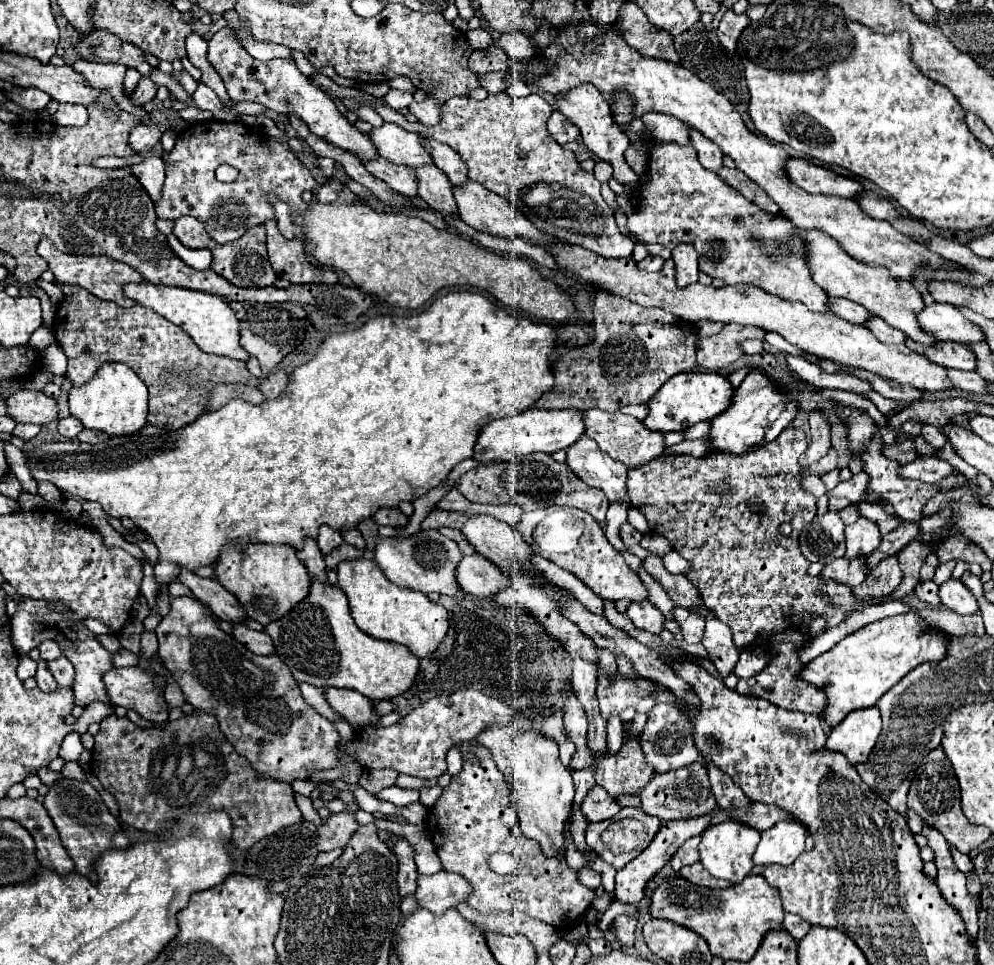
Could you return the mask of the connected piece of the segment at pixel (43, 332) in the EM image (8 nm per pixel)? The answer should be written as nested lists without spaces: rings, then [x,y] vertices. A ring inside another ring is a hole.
[[[41,325],[33,335],[31,335],[31,339],[29,339],[29,345],[33,347],[33,349],[37,349],[37,351],[43,351],[47,345],[51,345],[51,343],[55,343],[55,337],[53,337],[53,333],[49,331],[49,327],[45,327],[45,325]]]

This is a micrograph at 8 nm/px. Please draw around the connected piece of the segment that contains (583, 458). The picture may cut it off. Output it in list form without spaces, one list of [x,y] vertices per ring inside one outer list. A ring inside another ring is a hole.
[[[585,435],[567,449],[567,465],[587,485],[599,487],[611,503],[621,501],[627,493],[627,467],[599,451],[595,441]]]

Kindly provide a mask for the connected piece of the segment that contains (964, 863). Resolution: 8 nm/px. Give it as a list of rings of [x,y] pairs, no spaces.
[[[951,847],[951,853],[953,853],[953,859],[955,859],[955,865],[957,865],[963,873],[967,873],[967,871],[973,869],[973,863],[971,863],[971,857],[969,857],[969,855],[963,855],[963,853],[957,851],[955,847]]]

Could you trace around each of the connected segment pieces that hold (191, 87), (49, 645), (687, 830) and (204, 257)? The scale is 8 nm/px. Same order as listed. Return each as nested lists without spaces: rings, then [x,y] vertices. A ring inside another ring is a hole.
[[[183,69],[183,71],[179,71],[179,73],[171,73],[171,77],[185,89],[185,93],[191,97],[193,93],[195,93],[195,89],[197,89],[197,81]]]
[[[53,639],[43,641],[43,643],[39,645],[39,651],[41,651],[41,659],[47,659],[47,661],[57,659],[57,657],[61,657],[61,655],[63,655],[61,647],[59,647],[59,645],[55,645],[55,643],[53,643]]]
[[[701,815],[699,819],[677,819],[677,821],[667,821],[661,825],[661,829],[657,831],[655,839],[651,841],[651,845],[639,853],[639,857],[635,857],[627,867],[623,867],[621,871],[617,871],[617,877],[615,877],[615,899],[619,901],[625,901],[625,903],[637,903],[643,899],[643,889],[645,889],[645,883],[657,873],[663,869],[663,865],[671,859],[671,855],[689,839],[689,837],[695,837],[695,835],[701,835],[709,825],[711,825],[711,819],[713,815]]]
[[[173,233],[167,237],[167,241],[169,241],[169,247],[175,251],[175,255],[179,255],[179,259],[183,263],[187,263],[189,267],[193,267],[197,271],[209,269],[209,265],[211,265],[211,253],[209,253],[209,249],[187,249],[187,247],[183,247],[179,243],[179,239]]]

